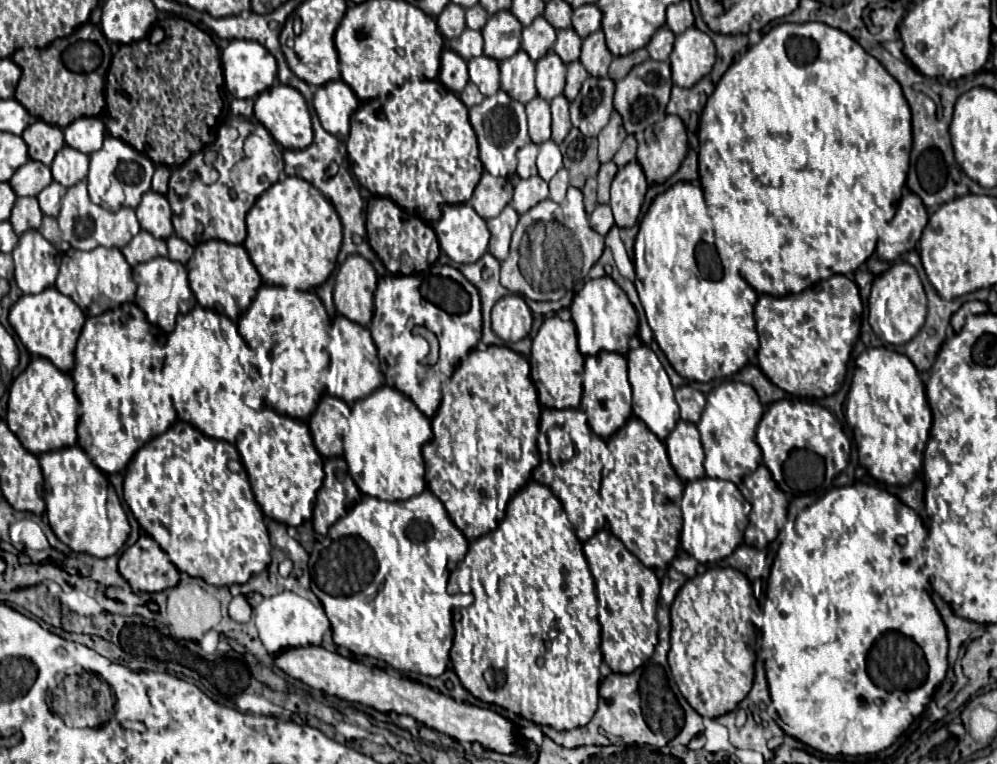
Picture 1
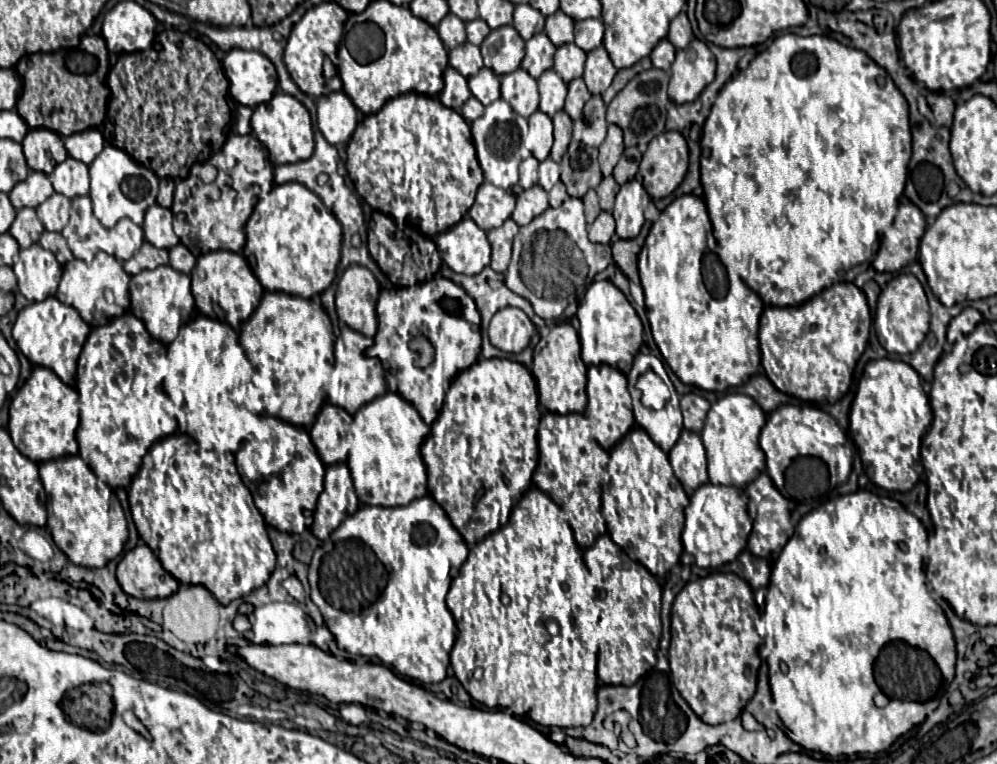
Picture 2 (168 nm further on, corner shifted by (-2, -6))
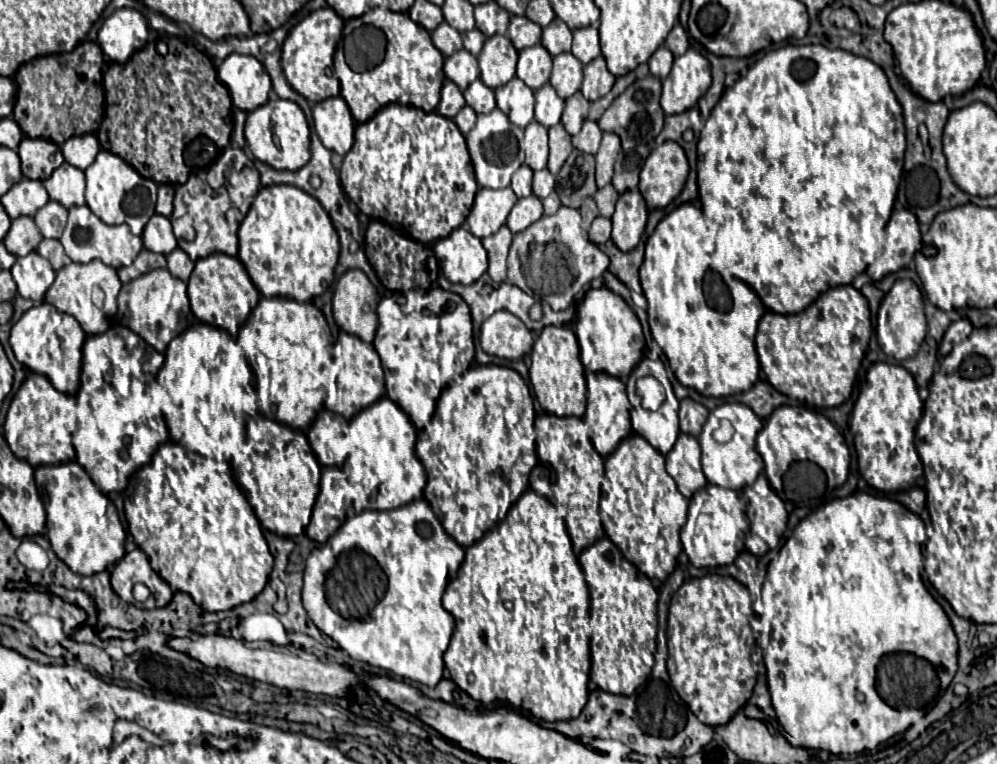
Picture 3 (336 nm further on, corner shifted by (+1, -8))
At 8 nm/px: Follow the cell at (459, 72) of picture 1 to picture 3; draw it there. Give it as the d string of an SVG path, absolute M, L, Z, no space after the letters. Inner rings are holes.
M448 80L440 92L440 104L438 104L436 112L442 114L444 118L454 118L460 112L460 108L464 108L464 106L466 106L466 100L464 100L460 88Z

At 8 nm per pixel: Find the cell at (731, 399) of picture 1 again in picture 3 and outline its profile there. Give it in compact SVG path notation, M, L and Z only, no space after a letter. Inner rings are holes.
M726 402L710 412L698 438L702 446L702 470L710 484L742 490L758 478L764 468L764 462L756 452L756 436L760 428L762 420L748 406L742 406L738 402Z

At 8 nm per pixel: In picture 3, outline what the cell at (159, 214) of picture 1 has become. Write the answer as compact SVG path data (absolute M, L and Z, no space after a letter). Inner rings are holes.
M154 214L146 224L142 232L142 242L144 242L144 248L154 250L156 254L170 254L178 246L170 220L160 214Z

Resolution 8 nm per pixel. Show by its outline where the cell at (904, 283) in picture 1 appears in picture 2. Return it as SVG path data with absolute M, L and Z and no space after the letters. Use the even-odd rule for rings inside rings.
M903 272L883 288L877 300L873 326L877 332L877 340L887 352L907 354L917 350L917 346L929 332L929 304L921 282L913 274Z

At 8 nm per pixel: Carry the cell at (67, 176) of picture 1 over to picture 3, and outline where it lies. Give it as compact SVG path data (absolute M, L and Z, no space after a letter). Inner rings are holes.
M64 162L54 174L44 180L44 186L50 194L50 200L60 202L62 206L84 206L84 172Z

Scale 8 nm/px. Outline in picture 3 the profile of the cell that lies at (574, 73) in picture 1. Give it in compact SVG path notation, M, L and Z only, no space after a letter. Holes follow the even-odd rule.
M576 92L572 98L566 100L566 108L562 114L562 126L566 128L570 136L578 134L578 130L582 128L582 122L588 118L588 106L590 102L580 92Z

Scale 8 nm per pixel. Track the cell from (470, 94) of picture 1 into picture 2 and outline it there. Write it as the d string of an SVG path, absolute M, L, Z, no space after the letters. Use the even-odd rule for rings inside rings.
M471 96L471 98L463 104L461 114L463 114L463 118L465 118L467 122L473 122L475 118L479 118L479 116L483 114L483 110L485 110L485 106L483 106L475 96Z

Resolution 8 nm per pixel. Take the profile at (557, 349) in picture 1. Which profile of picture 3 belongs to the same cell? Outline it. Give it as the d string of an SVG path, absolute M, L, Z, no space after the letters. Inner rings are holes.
M546 326L534 342L530 354L530 384L540 406L554 416L578 416L584 420L586 414L586 378L580 362L580 348L576 334L570 328Z

